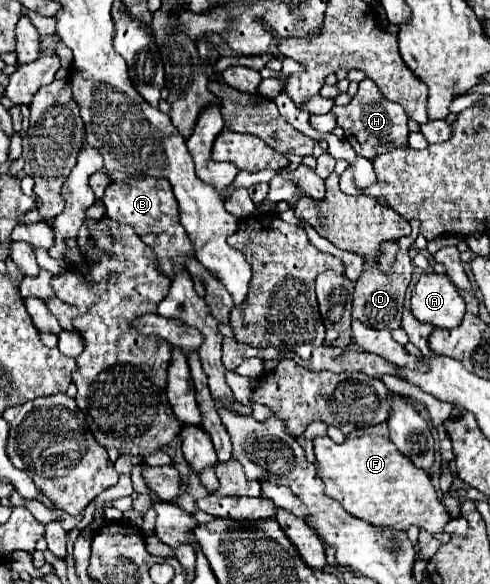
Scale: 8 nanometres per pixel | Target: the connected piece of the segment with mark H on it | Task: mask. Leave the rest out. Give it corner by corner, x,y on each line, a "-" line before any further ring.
365,79
359,83
359,91
353,97
353,101
345,107
333,107
333,113
337,115
337,125
345,129
345,139
351,143
351,147
357,151
359,157
365,157
369,161
375,161
377,155
387,153
391,147
383,147
387,143
395,147
407,147
407,115
401,105
387,101
373,79

